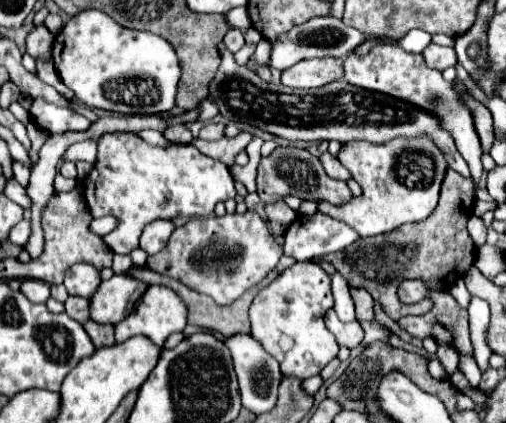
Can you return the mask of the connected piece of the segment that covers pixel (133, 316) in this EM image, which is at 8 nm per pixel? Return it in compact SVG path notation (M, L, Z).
M151 285L147 289L147 293L139 299L139 305L135 305L135 309L119 325L115 325L115 339L117 339L117 343L121 343L121 341L125 341L129 337L143 335L149 341L153 341L155 345L163 347L165 339L171 333L183 331L185 325L187 325L187 309L185 309L185 303L179 299L179 295L169 287Z

